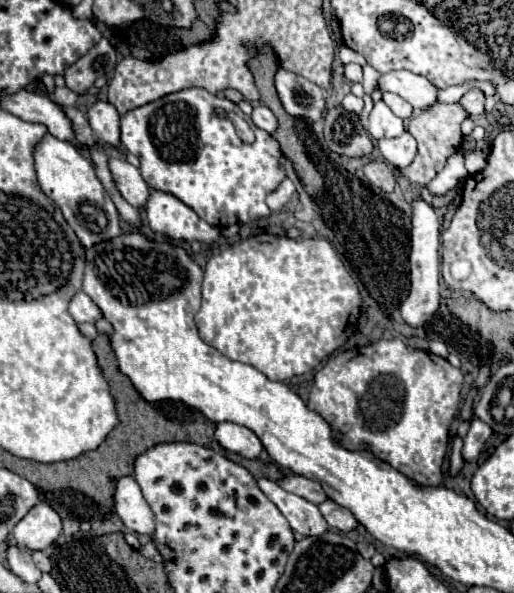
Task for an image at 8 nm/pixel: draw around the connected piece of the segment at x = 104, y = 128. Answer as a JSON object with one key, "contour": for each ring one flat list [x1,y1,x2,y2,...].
{"contour":[[96,101,88,109,88,123,102,143,120,147,120,115,110,101]]}

